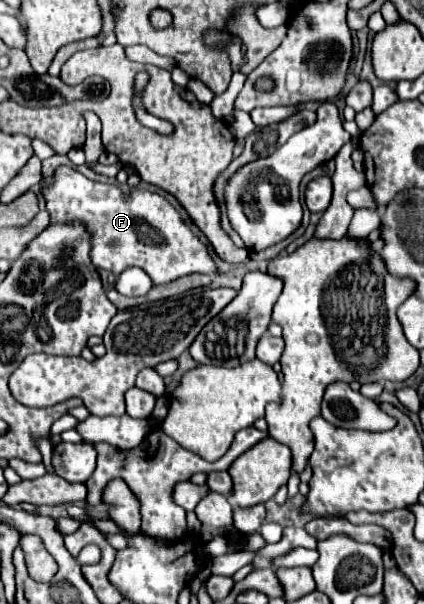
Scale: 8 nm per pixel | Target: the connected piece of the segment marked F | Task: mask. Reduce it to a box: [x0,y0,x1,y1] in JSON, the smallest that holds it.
[43,166,217,284]

